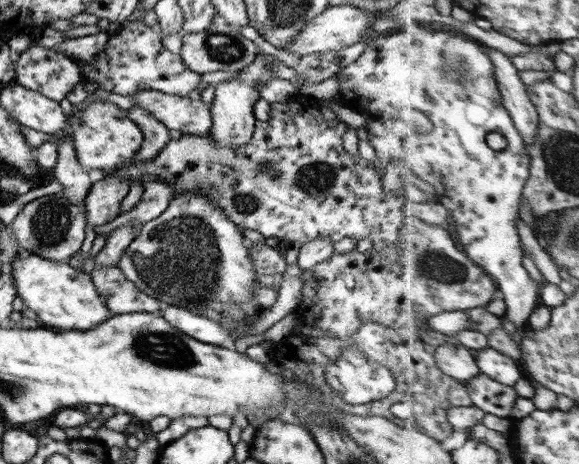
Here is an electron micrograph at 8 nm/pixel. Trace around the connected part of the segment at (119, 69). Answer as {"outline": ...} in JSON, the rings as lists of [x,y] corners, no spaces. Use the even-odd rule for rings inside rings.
{"outline":[[[135,20],[126,28],[119,26],[108,35],[106,47],[93,59],[93,62],[75,60],[80,70],[81,81],[97,83],[98,88],[121,94],[131,95],[145,89],[153,89],[165,94],[188,96],[199,86],[199,75],[191,72],[179,54],[172,54],[161,45],[161,34],[155,33],[143,20]]]}

